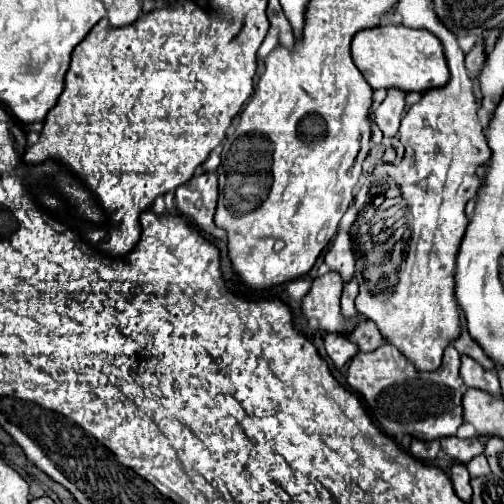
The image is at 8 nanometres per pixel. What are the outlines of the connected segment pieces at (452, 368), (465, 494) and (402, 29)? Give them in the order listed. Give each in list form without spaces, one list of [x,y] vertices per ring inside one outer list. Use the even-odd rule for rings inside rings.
[[[386,344],[370,354],[360,352],[352,358],[348,368],[348,386],[358,392],[374,422],[388,436],[408,432],[418,440],[434,440],[444,436],[454,436],[462,420],[462,396],[464,382],[458,374],[460,354],[454,346],[444,350],[444,358],[438,370],[418,372],[414,364],[394,346]]]
[[[454,464],[452,470],[450,470],[450,478],[452,478],[452,484],[454,484],[454,490],[456,490],[458,498],[470,502],[472,488],[470,488],[470,476],[468,476],[466,466],[464,464]]]
[[[384,24],[362,30],[352,40],[352,58],[374,90],[398,86],[406,88],[408,92],[424,92],[430,88],[440,88],[450,80],[442,42],[432,32],[422,28],[416,30],[402,24]]]

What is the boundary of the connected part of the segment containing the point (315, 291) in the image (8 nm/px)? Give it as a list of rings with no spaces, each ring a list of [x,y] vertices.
[[[328,272],[324,276],[318,276],[312,282],[310,292],[302,300],[302,312],[306,318],[316,318],[320,322],[320,328],[326,332],[352,332],[358,322],[368,320],[362,314],[358,314],[352,320],[346,320],[340,312],[340,294],[342,294],[342,278],[338,272]]]

